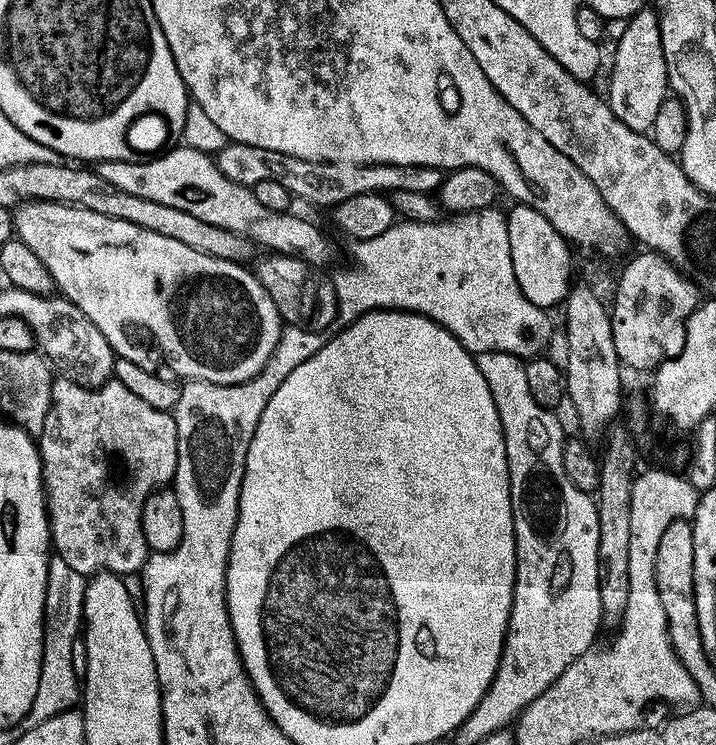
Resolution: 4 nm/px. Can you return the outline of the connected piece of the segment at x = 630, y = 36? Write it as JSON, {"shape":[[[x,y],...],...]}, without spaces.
{"shape":[[[645,6],[628,17],[620,37],[616,40],[616,53],[612,56],[612,77],[608,80],[606,99],[614,118],[630,130],[647,133],[654,126],[658,106],[669,95],[666,58],[662,54],[662,34],[658,30],[656,9]]]}

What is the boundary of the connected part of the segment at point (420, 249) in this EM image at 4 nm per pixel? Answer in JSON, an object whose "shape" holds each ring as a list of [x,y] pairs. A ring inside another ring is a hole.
{"shape":[[[493,206],[483,208],[481,212],[465,212],[453,215],[451,218],[439,218],[424,223],[397,222],[392,225],[390,230],[386,230],[386,234],[378,234],[378,238],[355,241],[351,246],[356,265],[353,268],[340,268],[330,276],[338,301],[339,319],[344,322],[357,320],[360,316],[365,316],[367,312],[376,312],[378,309],[384,308],[384,300],[392,300],[392,308],[397,312],[417,312],[438,322],[446,330],[450,330],[450,334],[454,334],[454,338],[458,338],[458,342],[462,342],[462,346],[466,346],[466,350],[473,354],[505,352],[521,358],[532,358],[543,353],[545,351],[543,348],[547,346],[548,339],[552,336],[552,324],[548,321],[549,313],[543,308],[534,306],[534,302],[530,302],[530,298],[526,298],[526,294],[522,294],[522,286],[518,286],[518,278],[514,278],[514,262],[510,262],[508,218],[503,211],[499,212],[498,209],[499,207]]]}

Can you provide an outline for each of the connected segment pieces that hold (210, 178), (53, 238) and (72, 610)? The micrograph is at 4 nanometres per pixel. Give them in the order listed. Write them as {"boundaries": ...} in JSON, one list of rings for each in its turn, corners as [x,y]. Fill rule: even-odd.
{"boundaries":[[[[171,148],[151,158],[141,158],[138,162],[101,160],[95,165],[94,171],[102,178],[106,178],[106,182],[110,182],[110,186],[115,186],[117,190],[135,194],[138,198],[147,198],[150,202],[162,202],[162,206],[175,206],[178,210],[186,210],[186,214],[194,214],[194,218],[202,218],[202,222],[210,222],[210,226],[222,226],[222,230],[230,230],[253,245],[261,244],[269,253],[297,256],[299,260],[317,266],[325,266],[324,264],[331,262],[332,244],[320,233],[318,225],[311,224],[304,216],[295,216],[295,211],[279,212],[262,206],[256,199],[253,189],[238,182],[230,182],[230,178],[226,178],[226,174],[218,170],[216,161],[211,155],[207,156],[196,148]]],[[[33,200],[24,202],[15,209],[13,215],[13,226],[15,228],[15,239],[26,242],[34,254],[42,260],[42,266],[50,270],[50,278],[53,285],[58,289],[59,295],[69,300],[110,342],[112,351],[117,357],[129,359],[130,362],[145,366],[156,366],[154,364],[165,364],[172,372],[184,376],[188,380],[205,380],[211,384],[241,384],[250,378],[254,378],[266,366],[274,346],[278,346],[278,338],[282,331],[282,321],[270,294],[258,282],[255,271],[244,269],[243,263],[235,260],[223,260],[214,258],[210,254],[198,254],[198,250],[190,250],[190,246],[182,246],[182,242],[174,242],[174,238],[166,238],[162,234],[154,234],[154,230],[142,230],[142,226],[134,226],[134,222],[122,222],[118,218],[106,218],[106,214],[94,214],[94,210],[76,208],[72,204],[51,204],[45,200]]],[[[49,555],[46,570],[46,598],[44,599],[44,645],[42,670],[38,674],[38,694],[22,721],[24,728],[33,728],[46,718],[77,707],[82,696],[82,680],[78,675],[78,637],[84,618],[84,594],[88,580],[73,570],[61,556]]]]}

